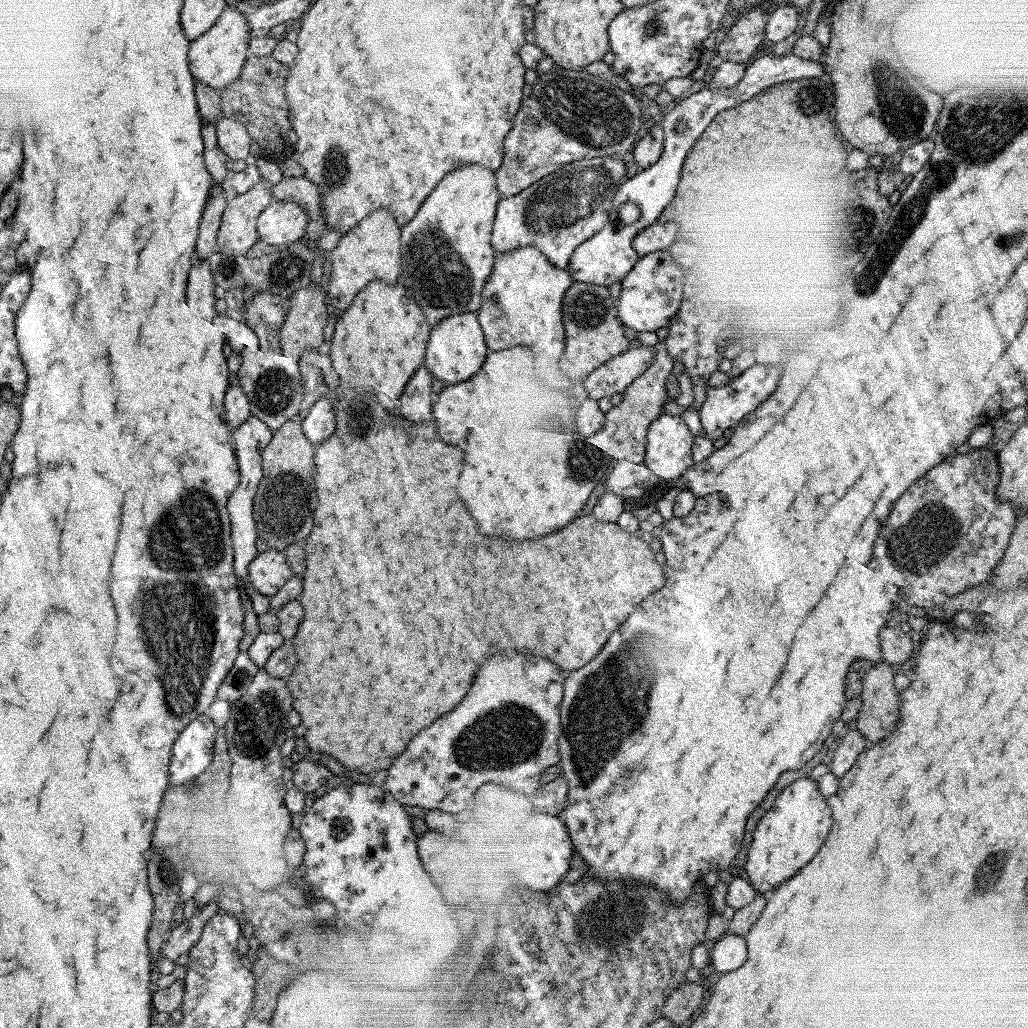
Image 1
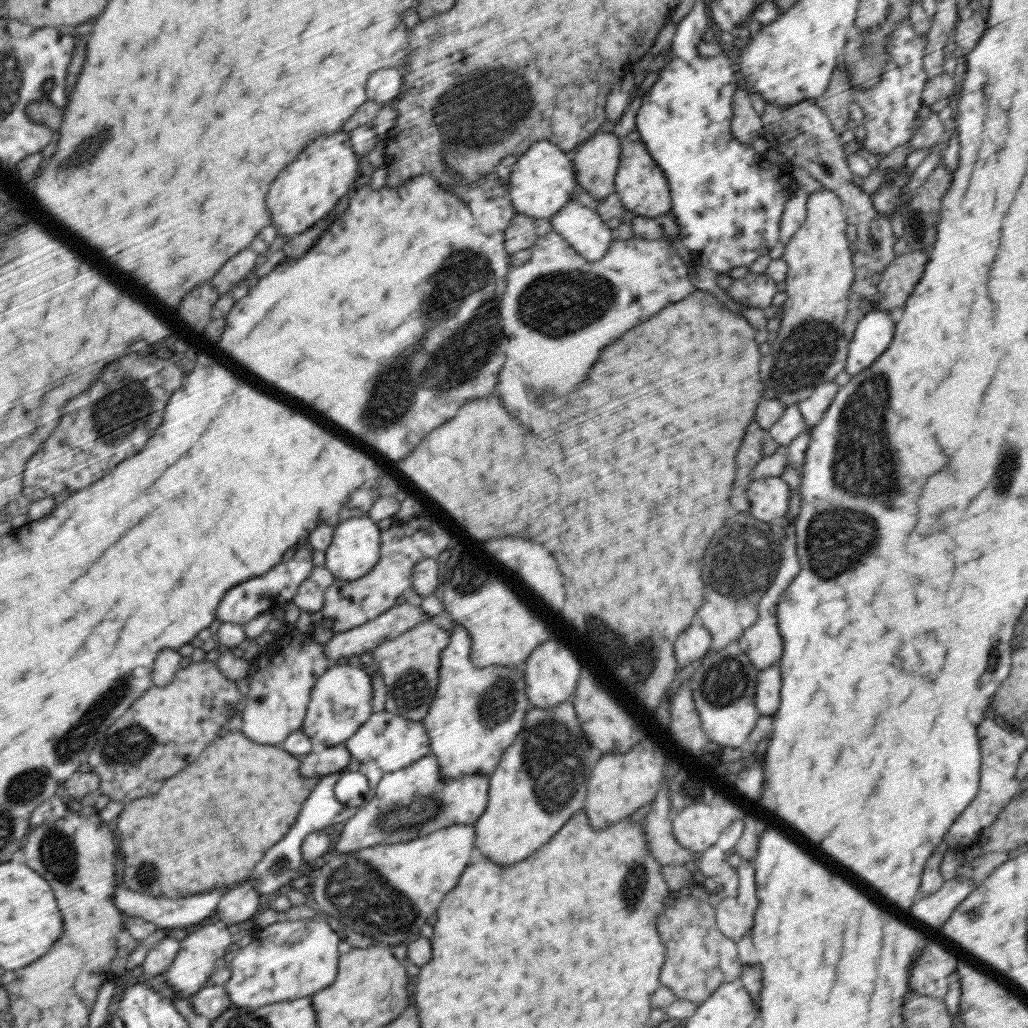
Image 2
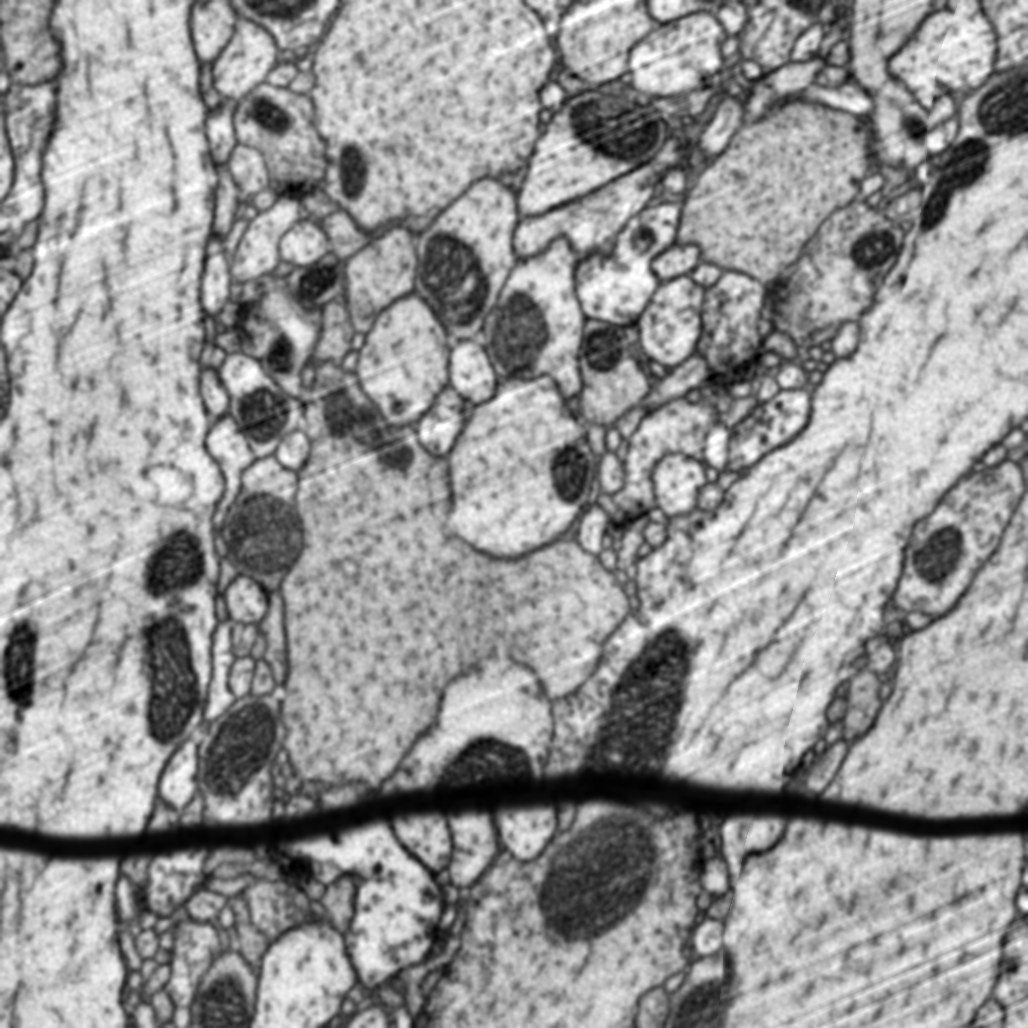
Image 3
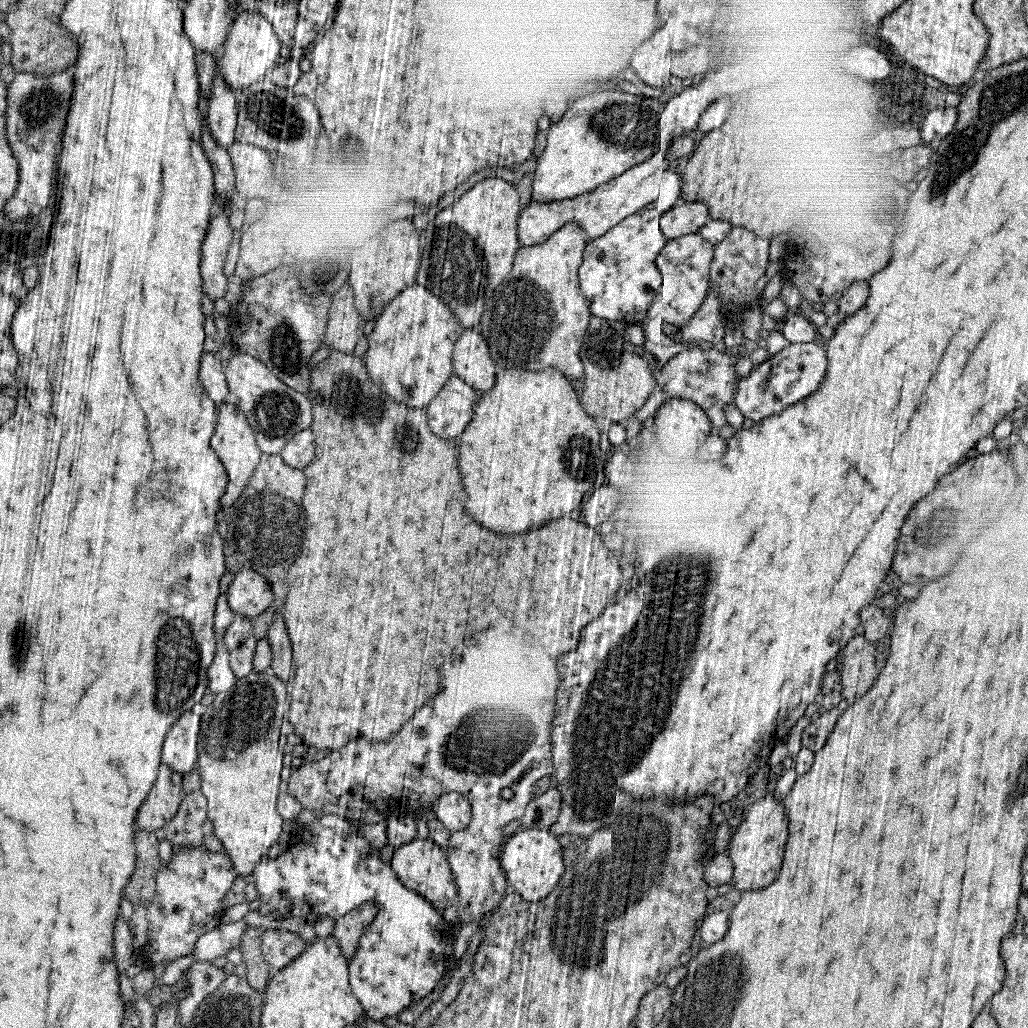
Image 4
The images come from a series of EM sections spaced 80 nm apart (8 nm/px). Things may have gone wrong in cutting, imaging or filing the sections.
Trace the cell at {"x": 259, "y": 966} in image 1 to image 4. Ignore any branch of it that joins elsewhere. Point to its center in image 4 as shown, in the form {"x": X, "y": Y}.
{"x": 260, "y": 970}

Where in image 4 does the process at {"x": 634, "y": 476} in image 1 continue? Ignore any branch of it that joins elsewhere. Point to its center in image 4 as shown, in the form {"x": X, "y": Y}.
{"x": 709, "y": 378}

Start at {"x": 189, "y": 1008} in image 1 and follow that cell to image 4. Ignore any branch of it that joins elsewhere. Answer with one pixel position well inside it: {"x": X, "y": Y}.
{"x": 204, "y": 980}

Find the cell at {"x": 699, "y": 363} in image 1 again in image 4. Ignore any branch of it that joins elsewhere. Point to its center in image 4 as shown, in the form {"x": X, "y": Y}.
{"x": 737, "y": 262}

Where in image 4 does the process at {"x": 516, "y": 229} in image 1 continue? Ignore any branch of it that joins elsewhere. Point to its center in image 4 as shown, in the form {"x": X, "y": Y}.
{"x": 611, "y": 203}

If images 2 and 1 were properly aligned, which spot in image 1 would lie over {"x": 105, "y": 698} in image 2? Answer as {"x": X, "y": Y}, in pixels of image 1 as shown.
{"x": 881, "y": 268}

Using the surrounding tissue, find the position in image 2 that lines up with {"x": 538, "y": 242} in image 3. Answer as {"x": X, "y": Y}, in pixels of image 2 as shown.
{"x": 458, "y": 799}

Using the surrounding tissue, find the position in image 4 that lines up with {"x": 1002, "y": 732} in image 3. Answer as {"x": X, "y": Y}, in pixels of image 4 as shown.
{"x": 999, "y": 699}

